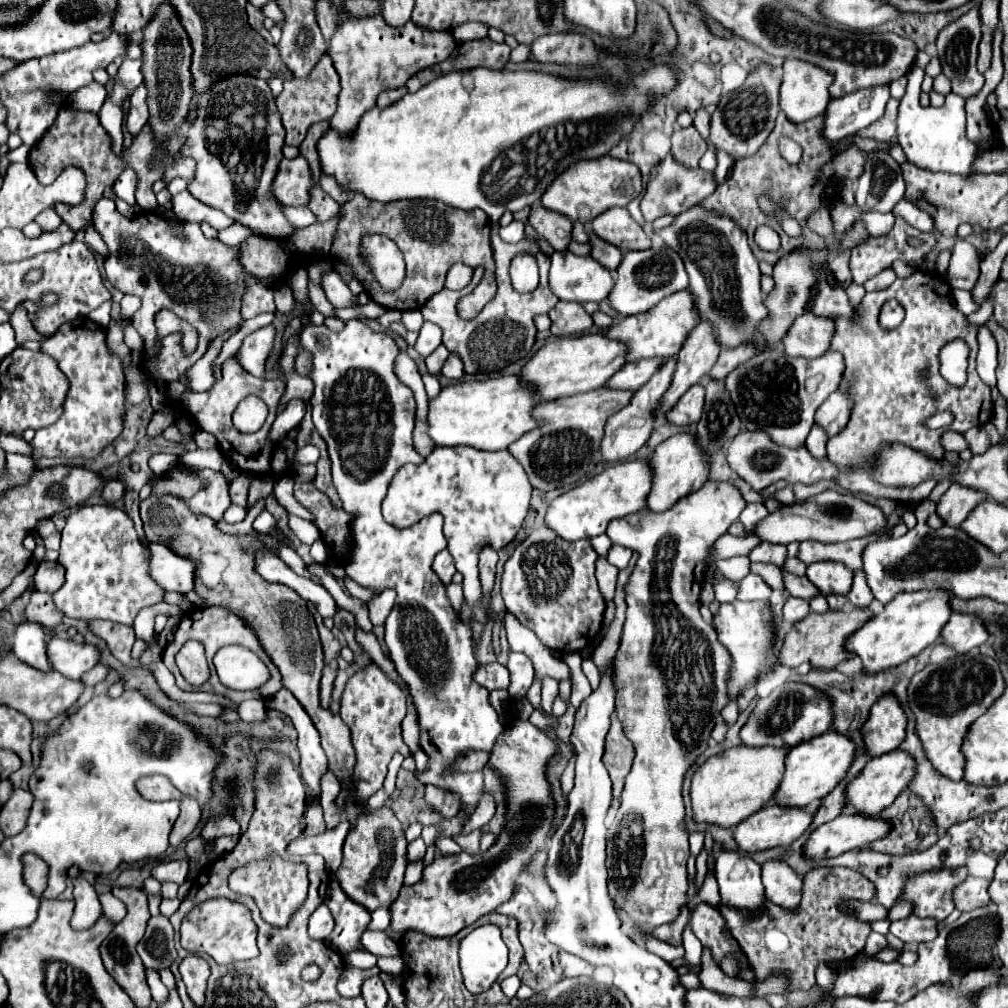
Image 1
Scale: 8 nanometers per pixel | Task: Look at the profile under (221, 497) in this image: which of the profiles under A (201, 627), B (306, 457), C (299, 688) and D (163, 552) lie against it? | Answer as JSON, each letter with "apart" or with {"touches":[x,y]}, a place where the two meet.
{"A":"apart","B":"apart","C":{"touches":[199,514]},"D":"apart"}

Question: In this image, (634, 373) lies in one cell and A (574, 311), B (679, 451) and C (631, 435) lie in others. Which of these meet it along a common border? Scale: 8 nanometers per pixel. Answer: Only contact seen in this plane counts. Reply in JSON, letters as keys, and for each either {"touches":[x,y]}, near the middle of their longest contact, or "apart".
{"A":"apart","B":"apart","C":{"touches":[652,375]}}

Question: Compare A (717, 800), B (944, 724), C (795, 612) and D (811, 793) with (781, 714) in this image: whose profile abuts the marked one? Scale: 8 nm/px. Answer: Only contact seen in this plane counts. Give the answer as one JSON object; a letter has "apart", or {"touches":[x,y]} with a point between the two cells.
{"A":{"touches":[765,745]},"B":"apart","C":"apart","D":{"touches":[809,739]}}

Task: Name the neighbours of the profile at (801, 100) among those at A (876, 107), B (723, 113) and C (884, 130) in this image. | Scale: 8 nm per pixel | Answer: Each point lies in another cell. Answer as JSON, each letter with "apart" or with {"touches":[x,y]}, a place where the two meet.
{"A":{"touches":[826,106]},"B":{"touches":[778,94]},"C":"apart"}

